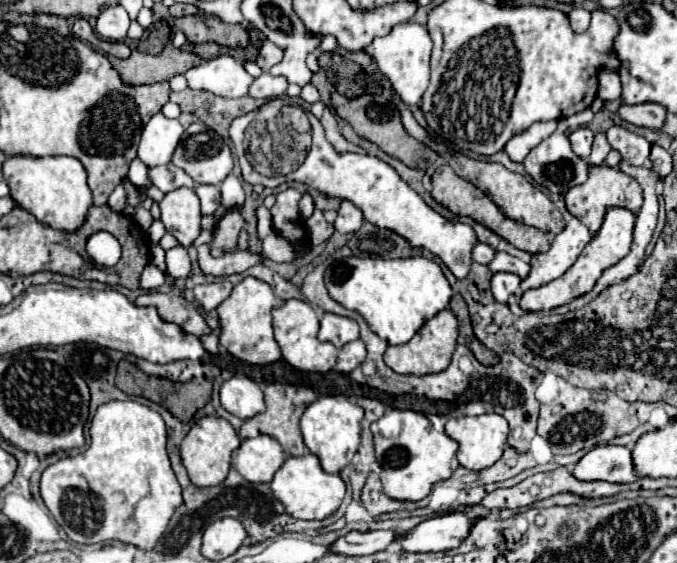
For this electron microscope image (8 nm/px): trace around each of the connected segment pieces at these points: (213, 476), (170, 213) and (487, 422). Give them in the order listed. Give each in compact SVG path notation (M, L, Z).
M215 415L201 417L191 427L191 431L187 433L187 437L181 443L181 459L189 473L189 479L197 487L213 487L213 485L223 483L229 473L229 467L231 467L231 453L235 449L239 449L239 445L241 445L241 439L229 421L215 417Z
M175 189L165 193L165 197L159 201L159 209L167 233L171 233L183 247L189 247L201 231L201 211L195 191Z
M487 413L487 415L477 415L477 417L465 415L465 417L449 419L445 425L445 433L459 443L457 461L469 471L481 471L485 467L491 467L503 455L503 449L507 445L509 423L505 421L505 417L497 413Z

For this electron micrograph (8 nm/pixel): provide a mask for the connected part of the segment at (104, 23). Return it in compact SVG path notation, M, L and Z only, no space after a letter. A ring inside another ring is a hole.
M121 5L115 7L107 7L103 9L103 13L97 17L95 23L95 31L103 37L103 39L111 39L111 41L119 41L127 35L129 29L129 15Z

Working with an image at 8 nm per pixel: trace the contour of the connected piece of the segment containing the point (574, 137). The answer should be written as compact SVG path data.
M579 127L577 131L573 131L573 133L569 135L569 141L571 141L573 151L575 151L583 161L587 161L589 151L591 151L591 143L593 143L593 131L589 131L587 127Z

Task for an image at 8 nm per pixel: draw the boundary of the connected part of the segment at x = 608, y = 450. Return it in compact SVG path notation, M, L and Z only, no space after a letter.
M599 445L587 451L573 467L571 475L577 481L607 481L607 483L631 483L637 479L633 473L631 451L627 447Z

